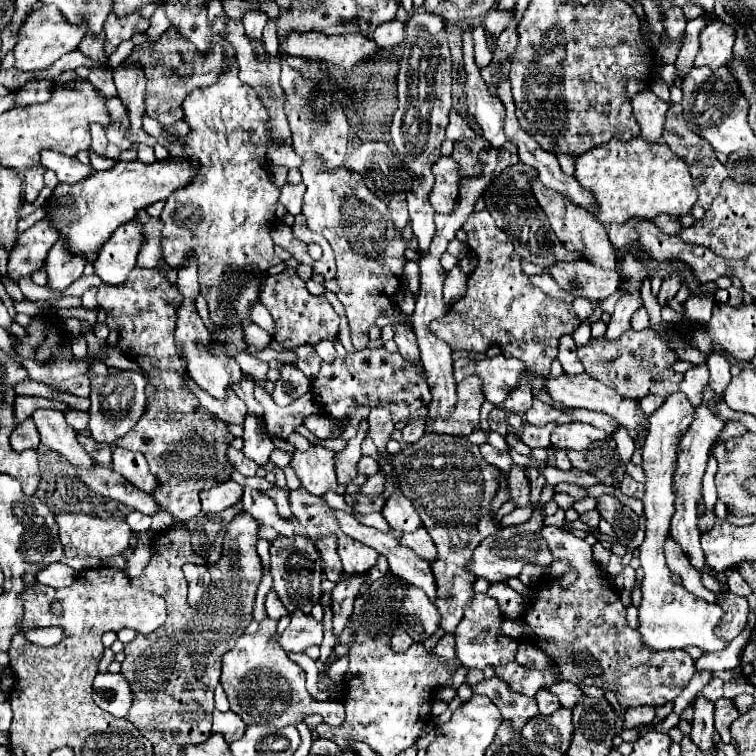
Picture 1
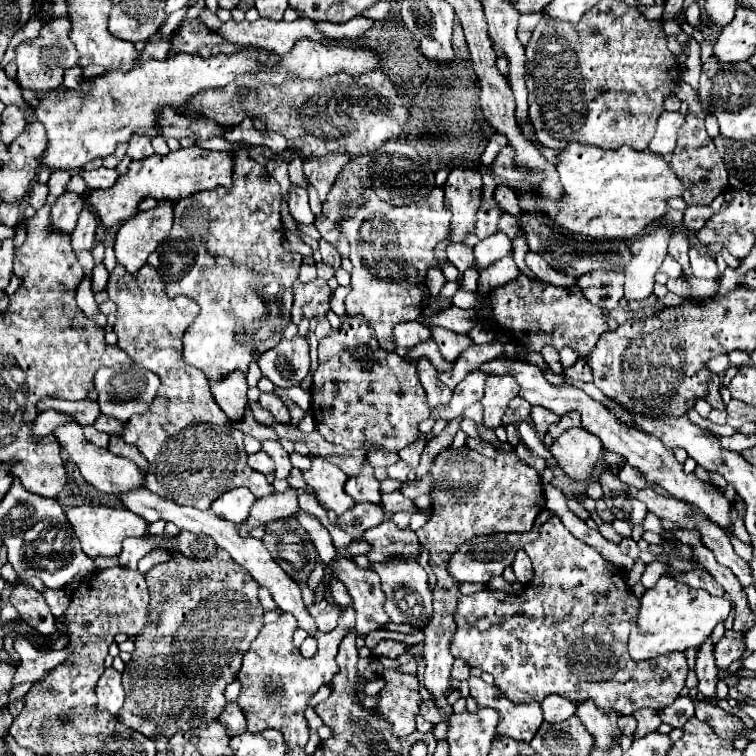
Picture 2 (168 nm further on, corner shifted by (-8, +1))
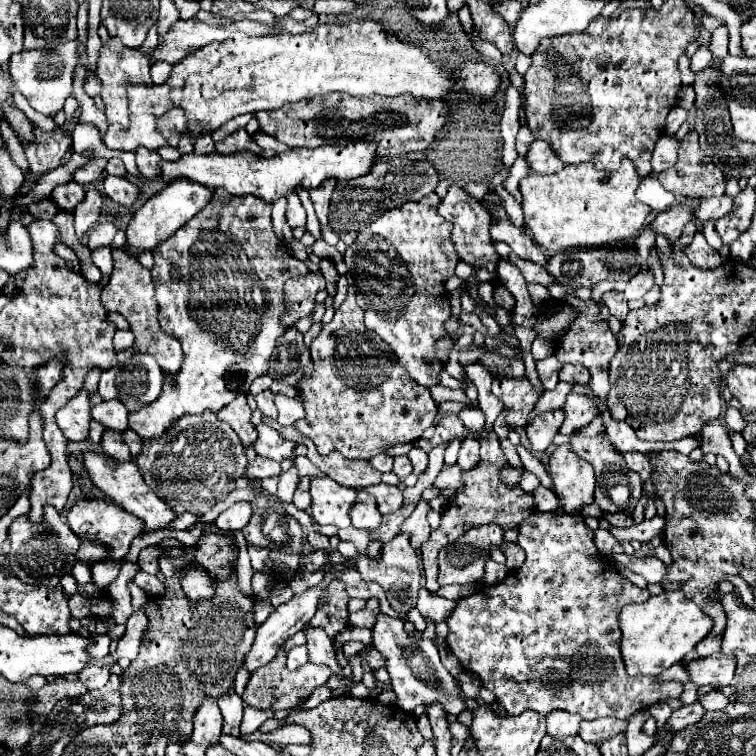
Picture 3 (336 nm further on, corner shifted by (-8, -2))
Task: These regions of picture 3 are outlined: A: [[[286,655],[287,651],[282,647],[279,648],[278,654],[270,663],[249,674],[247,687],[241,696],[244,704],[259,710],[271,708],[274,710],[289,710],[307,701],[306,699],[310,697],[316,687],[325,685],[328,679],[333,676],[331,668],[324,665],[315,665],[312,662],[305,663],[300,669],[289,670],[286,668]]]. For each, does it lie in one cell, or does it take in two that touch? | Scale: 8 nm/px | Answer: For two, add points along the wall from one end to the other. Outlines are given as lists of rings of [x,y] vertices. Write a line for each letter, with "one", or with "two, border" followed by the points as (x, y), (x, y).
A: one

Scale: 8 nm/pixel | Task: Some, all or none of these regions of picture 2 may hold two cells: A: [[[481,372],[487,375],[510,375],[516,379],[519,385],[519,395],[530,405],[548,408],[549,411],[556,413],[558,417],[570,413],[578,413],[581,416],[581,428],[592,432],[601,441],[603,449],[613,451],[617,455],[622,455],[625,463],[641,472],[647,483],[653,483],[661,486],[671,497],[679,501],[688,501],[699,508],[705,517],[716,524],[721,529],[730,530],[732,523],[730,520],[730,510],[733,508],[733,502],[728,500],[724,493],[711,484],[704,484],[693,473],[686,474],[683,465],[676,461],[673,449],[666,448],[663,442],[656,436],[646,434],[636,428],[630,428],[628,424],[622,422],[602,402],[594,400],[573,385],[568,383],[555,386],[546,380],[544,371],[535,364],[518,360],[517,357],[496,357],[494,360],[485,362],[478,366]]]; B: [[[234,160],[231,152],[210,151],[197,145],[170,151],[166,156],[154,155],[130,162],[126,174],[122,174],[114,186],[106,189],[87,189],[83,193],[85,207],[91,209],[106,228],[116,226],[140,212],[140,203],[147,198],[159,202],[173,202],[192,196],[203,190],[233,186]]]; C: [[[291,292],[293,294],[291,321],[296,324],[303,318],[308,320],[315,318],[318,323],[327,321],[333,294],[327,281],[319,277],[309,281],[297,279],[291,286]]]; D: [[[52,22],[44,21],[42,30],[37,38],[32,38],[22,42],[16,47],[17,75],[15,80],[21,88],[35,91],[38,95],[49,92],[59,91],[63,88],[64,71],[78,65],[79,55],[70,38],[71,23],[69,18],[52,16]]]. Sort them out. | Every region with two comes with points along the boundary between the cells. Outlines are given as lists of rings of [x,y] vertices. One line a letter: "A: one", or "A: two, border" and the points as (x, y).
A: one
B: one
C: one
D: one

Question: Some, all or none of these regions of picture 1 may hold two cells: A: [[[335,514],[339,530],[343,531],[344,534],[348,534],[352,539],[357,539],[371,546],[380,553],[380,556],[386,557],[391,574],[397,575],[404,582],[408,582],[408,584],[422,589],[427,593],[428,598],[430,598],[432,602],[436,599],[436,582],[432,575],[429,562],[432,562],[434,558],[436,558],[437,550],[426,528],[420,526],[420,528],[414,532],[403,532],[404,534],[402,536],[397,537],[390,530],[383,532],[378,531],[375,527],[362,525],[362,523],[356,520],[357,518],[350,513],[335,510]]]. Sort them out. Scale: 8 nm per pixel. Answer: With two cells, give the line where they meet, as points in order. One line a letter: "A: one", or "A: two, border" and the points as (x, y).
A: two, border (398, 537), (402, 544), (408, 546), (429, 561)

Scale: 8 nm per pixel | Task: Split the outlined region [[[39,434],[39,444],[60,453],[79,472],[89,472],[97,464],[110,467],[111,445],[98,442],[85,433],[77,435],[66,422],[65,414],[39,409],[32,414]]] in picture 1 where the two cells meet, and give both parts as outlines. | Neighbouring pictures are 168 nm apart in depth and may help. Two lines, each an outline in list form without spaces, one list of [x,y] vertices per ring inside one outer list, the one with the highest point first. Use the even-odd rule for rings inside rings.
[[[39,409],[32,414],[39,434],[39,444],[60,453],[79,472],[89,472],[97,463],[79,442],[77,431],[66,422],[65,414]]]
[[[85,433],[78,435],[79,442],[84,446],[84,450],[91,455],[95,463],[101,466],[110,467],[111,464],[111,445],[98,442],[92,439],[92,436],[86,436]]]

